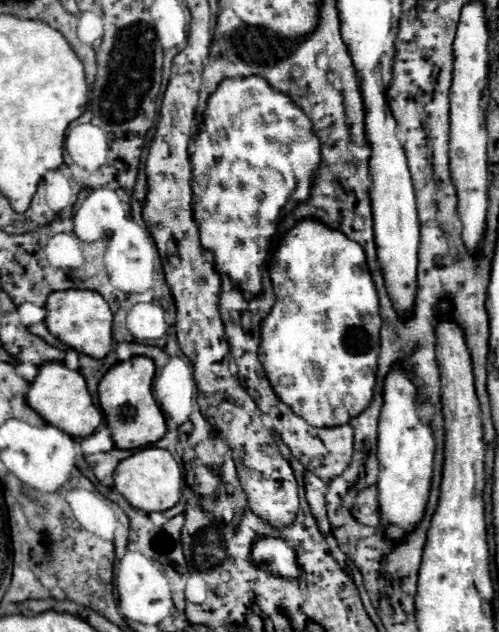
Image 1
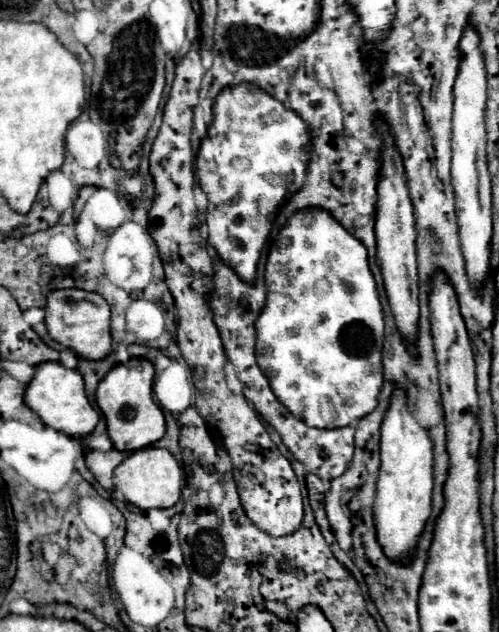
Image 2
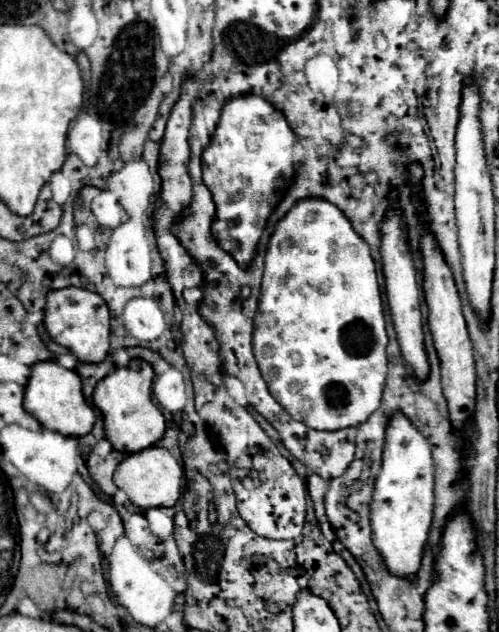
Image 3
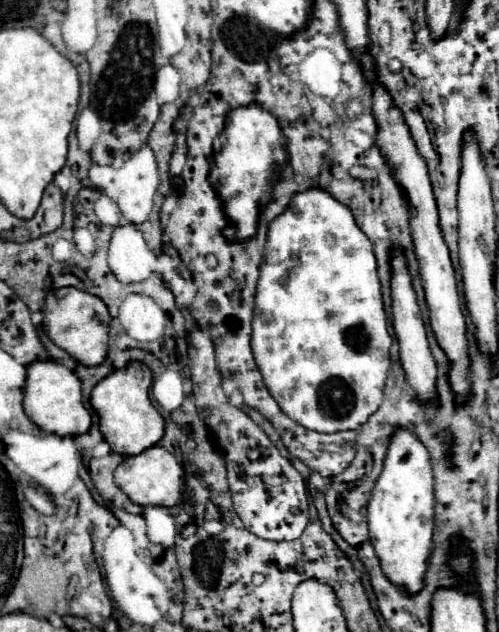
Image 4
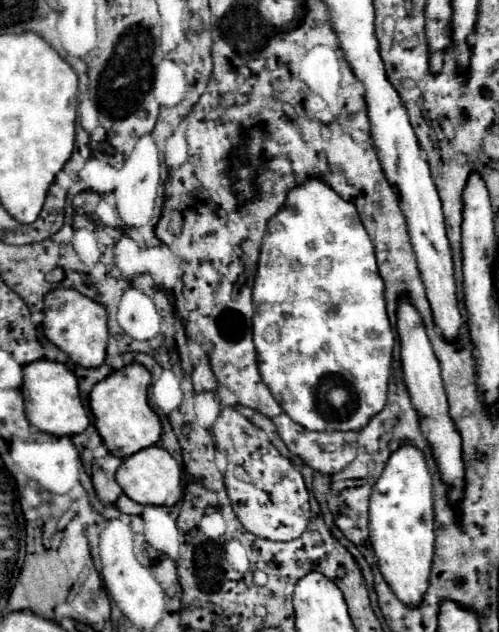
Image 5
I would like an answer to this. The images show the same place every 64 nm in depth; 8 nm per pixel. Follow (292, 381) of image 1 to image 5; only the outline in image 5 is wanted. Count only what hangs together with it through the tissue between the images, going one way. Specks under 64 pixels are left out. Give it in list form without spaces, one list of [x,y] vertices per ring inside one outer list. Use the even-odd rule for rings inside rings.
[[[310,178],[306,184],[296,186],[292,192],[288,192],[286,204],[282,210],[268,222],[268,230],[264,236],[260,262],[258,262],[258,274],[254,282],[254,318],[252,318],[252,330],[254,330],[254,344],[258,352],[258,368],[264,384],[268,384],[272,396],[276,396],[276,402],[284,408],[284,412],[298,422],[300,426],[308,430],[360,430],[368,424],[368,420],[378,414],[386,404],[386,392],[388,392],[388,378],[390,378],[390,364],[392,364],[392,351],[395,345],[395,335],[390,328],[390,320],[386,316],[386,302],[384,302],[384,282],[376,268],[374,258],[374,246],[358,218],[358,212],[352,202],[342,200],[328,184],[324,184],[318,178]]]

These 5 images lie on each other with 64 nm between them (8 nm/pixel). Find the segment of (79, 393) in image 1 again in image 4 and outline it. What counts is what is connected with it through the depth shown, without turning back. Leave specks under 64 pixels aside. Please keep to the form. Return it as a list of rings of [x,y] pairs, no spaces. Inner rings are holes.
[[[42,360],[28,366],[24,386],[24,412],[36,426],[58,436],[80,436],[92,426],[92,414],[82,404],[78,376],[56,360]]]

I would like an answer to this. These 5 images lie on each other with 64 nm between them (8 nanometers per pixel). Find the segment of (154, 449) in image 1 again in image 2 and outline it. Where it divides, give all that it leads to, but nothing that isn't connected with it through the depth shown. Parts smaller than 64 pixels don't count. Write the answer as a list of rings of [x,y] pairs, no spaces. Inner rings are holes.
[[[156,446],[136,450],[114,472],[114,488],[120,490],[126,496],[126,500],[138,506],[140,510],[174,506],[180,500],[182,484],[184,484],[184,472],[180,464],[168,450]]]

